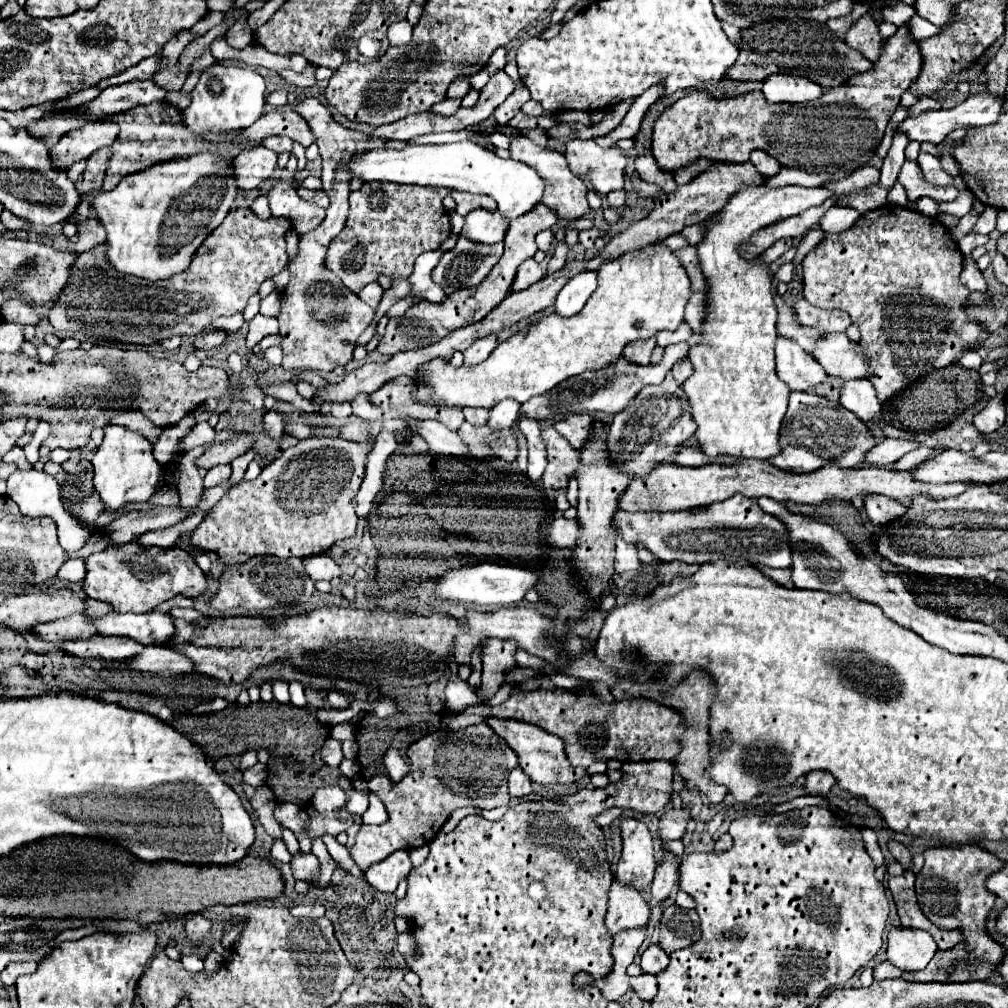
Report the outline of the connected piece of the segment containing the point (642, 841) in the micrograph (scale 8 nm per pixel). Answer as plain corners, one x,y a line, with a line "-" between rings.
635,818
621,820
621,842
623,850
617,864
617,878
643,892
653,882
657,868
655,846
647,824

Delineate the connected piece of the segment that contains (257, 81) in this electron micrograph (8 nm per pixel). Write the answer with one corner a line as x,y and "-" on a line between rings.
211,66
191,92
193,100
183,110
183,124
191,134
203,136
205,132
225,134
231,130
243,130
251,126
261,114
265,106
265,80
251,68
235,68
235,66

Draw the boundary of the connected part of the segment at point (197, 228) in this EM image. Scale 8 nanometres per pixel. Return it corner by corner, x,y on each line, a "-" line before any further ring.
205,152
125,176
111,192
95,194
91,204
107,232
109,266
121,274
155,282
189,268
203,240
229,214
235,196
237,186
229,160

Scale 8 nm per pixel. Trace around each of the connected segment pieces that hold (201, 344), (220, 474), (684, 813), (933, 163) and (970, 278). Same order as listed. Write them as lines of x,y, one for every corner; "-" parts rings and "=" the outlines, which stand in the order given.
221,330
205,332
193,340
193,348
195,350
213,350
213,348
221,346
223,340
225,340
225,332
221,332
=
215,466
215,468
211,468
211,470
207,472
207,476
205,476
205,486
207,486
207,488
209,488
209,486
217,486
217,484
225,482
229,476
231,476
231,466
=
667,808
667,812
661,818
659,824
659,838
665,840
681,840
685,836
687,830
687,820
691,818
691,810
689,808
=
921,152
917,164
921,166
923,176
927,178
927,182
937,184
937,186
947,186
947,184
951,184
951,186
955,186
955,188
959,188
959,190
965,190
965,184
963,184
963,180
961,180
961,176
949,176
949,174
945,174
943,168
941,168
941,164
939,164
939,158
=
965,256
963,260
963,272
961,272
961,282
971,290
971,292
987,292
987,282
983,278
983,274
979,272
975,260
971,256

